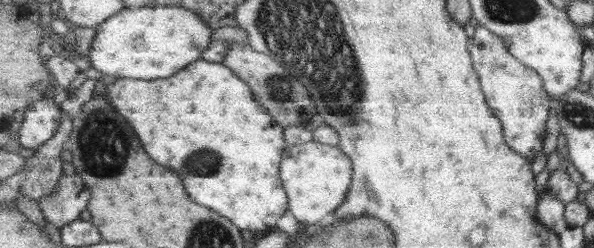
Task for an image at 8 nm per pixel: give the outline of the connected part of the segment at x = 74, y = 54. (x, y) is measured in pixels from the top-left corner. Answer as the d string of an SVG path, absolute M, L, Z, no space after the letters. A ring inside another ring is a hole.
M68 21L65 22L70 30L61 38L64 44L59 49L60 54L64 58L69 58L72 62L75 62L80 68L80 72L85 72L93 67L88 51L93 45L93 38L96 36L97 29L81 27Z

